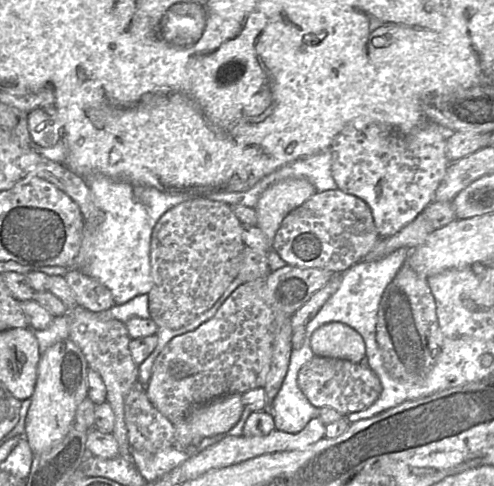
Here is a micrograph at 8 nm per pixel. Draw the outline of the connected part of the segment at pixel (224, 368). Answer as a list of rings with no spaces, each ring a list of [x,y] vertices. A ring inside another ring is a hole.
[[[286,265],[271,271],[265,278],[239,285],[216,314],[196,330],[173,338],[154,361],[146,394],[152,405],[174,425],[194,409],[231,394],[244,394],[263,388],[270,371],[273,342],[277,335],[277,312],[292,316],[312,295],[335,275],[321,268],[299,268]]]

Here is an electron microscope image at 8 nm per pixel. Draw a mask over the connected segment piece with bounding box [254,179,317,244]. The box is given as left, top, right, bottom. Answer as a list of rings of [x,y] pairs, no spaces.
[[[289,179],[269,186],[254,207],[256,226],[272,244],[283,219],[316,192],[313,184],[306,179]]]

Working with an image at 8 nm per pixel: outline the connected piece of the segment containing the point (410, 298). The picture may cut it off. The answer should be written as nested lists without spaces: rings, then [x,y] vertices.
[[[406,261],[386,287],[378,307],[376,339],[384,367],[391,377],[409,383],[425,378],[435,365],[442,348],[436,302],[427,279],[413,270]]]

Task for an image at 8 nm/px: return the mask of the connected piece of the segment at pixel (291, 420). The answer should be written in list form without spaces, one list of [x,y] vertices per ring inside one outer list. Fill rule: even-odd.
[[[309,326],[301,348],[293,349],[285,378],[281,388],[269,406],[277,430],[297,433],[317,414],[313,406],[298,386],[297,377],[300,368],[311,360],[315,354],[310,347]]]

